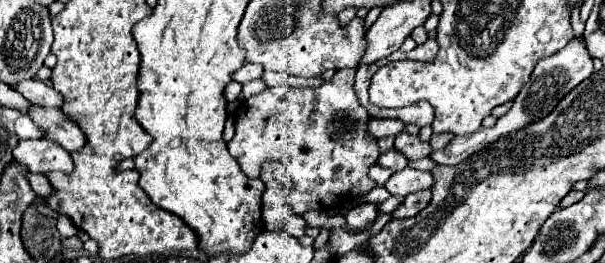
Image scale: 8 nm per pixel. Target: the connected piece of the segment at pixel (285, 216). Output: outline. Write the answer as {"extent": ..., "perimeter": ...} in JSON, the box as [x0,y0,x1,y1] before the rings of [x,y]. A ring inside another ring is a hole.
{"extent":[263,185,303,237],"perimeter":[[[269,185],[263,193],[263,221],[271,231],[287,231],[293,237],[303,235],[303,217],[293,213],[287,203],[287,189]]]}

